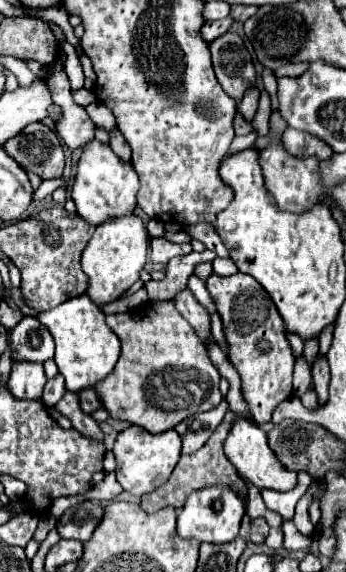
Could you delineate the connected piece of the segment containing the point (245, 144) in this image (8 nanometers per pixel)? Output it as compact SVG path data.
M252 131L249 135L246 136L235 136L226 156L232 155L233 153L237 153L239 151L243 151L249 147L252 147L253 143L255 143L257 138L258 135L255 131Z

